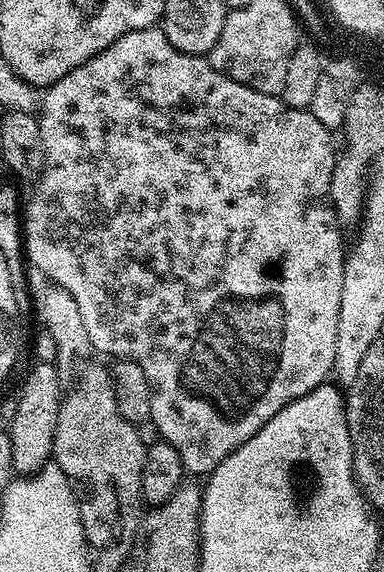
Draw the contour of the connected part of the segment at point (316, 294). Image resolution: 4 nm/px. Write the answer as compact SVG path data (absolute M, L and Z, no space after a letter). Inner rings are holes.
M156 26L138 32L126 32L126 36L118 36L118 40L114 40L114 44L110 44L105 50L98 52L90 60L86 60L86 64L78 64L78 68L74 68L74 72L66 72L66 76L62 76L62 80L58 80L53 86L49 86L43 91L38 119L44 166L38 175L40 187L37 188L36 195L32 198L32 206L25 205L22 210L22 233L27 261L31 265L33 262L40 270L48 269L48 274L52 277L51 281L66 292L70 292L70 296L74 296L74 300L78 303L78 313L82 315L82 320L86 323L86 336L90 336L93 351L100 353L101 350L102 353L109 354L109 359L112 360L125 358L138 364L138 368L142 368L142 372L146 372L146 380L152 389L151 425L156 425L156 430L160 433L157 435L163 441L169 442L180 453L184 469L189 475L207 476L212 473L214 468L218 468L218 464L222 464L222 460L226 460L226 456L230 456L238 447L246 444L246 440L250 440L250 436L257 434L275 414L282 412L282 408L286 408L286 404L306 396L306 392L310 392L314 388L325 385L332 374L334 344L338 344L338 320L340 319L340 305L342 304L342 280L344 279L344 260L346 257L346 242L344 246L344 238L340 235L342 227L336 218L336 210L332 207L332 199L328 196L330 180L338 157L337 147L332 147L333 131L320 124L309 109L299 110L293 106L288 106L275 94L254 92L254 88L246 88L246 84L238 84L234 80L222 76L222 72L218 72L208 63L207 57L199 54L187 54L174 48L174 44L170 44L170 40L164 35L163 29ZM224 294L252 294L252 298L248 298L248 302L256 302L256 294L260 294L260 310L248 310L248 314L244 314L244 318L248 318L248 322L240 322L240 326L236 326L236 330L240 330L240 342L236 342L236 354L228 354L228 358L224 358L224 354L216 354L216 358L212 358L212 354L200 354L200 390L196 390L196 402L178 402L180 394L176 394L176 376L178 376L180 362L186 354L186 348L192 340L190 334L194 334L194 330L196 330L200 318L206 314L206 310Z

